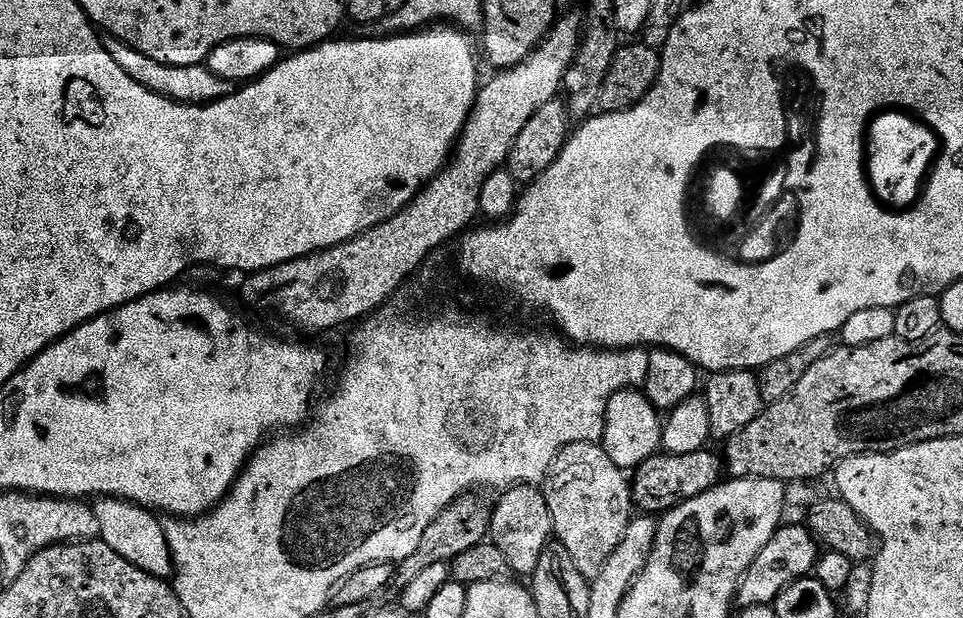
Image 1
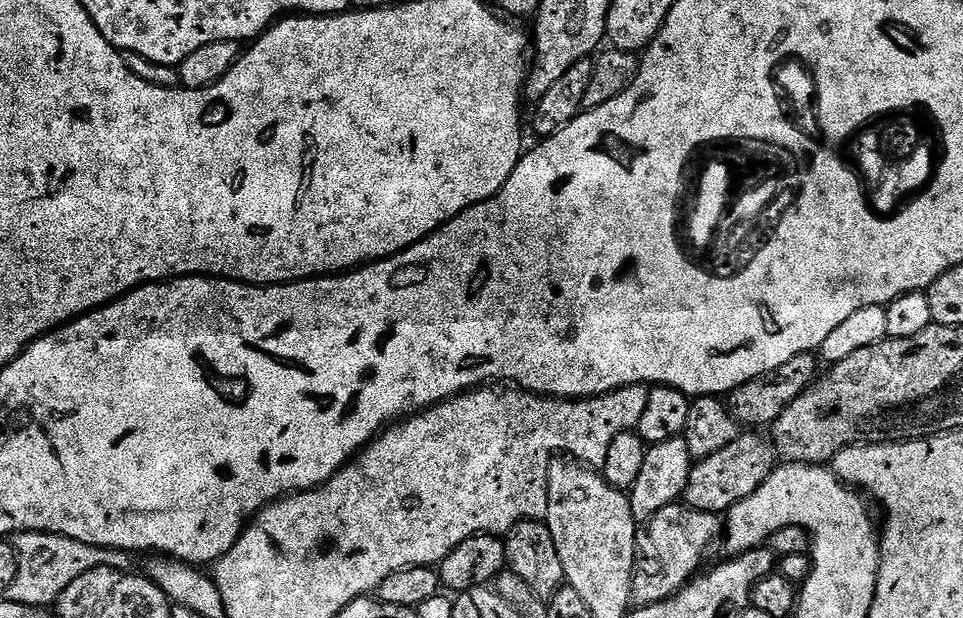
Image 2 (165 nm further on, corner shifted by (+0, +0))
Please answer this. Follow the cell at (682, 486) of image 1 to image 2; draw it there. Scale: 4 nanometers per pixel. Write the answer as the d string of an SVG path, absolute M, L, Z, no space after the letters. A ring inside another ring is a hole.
M756 430L741 431L730 446L695 461L684 487L683 503L700 512L724 514L736 503L754 494L778 468L778 457L771 439L760 435L764 434Z

